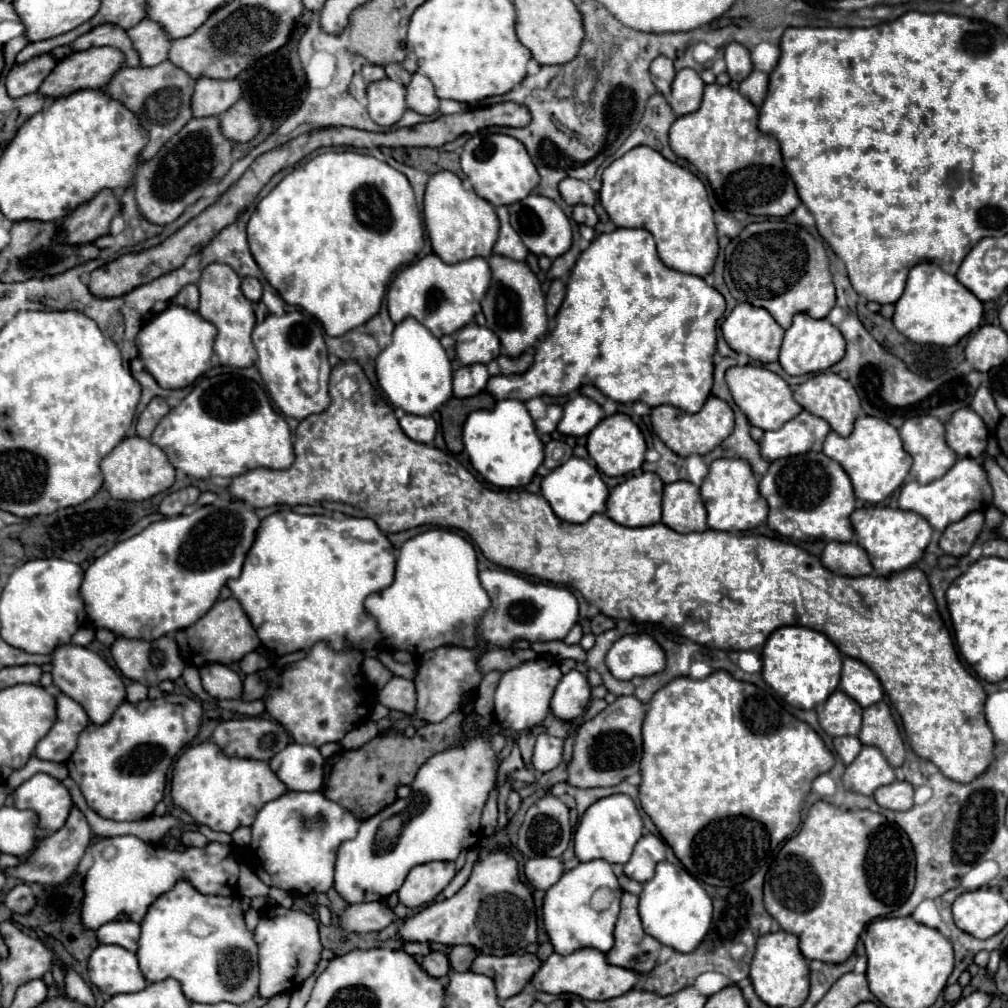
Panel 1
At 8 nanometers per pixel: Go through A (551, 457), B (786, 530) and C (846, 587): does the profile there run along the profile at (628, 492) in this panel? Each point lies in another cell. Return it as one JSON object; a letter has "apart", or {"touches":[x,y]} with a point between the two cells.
{"A":"apart","B":"apart","C":{"touches":[628,525]}}

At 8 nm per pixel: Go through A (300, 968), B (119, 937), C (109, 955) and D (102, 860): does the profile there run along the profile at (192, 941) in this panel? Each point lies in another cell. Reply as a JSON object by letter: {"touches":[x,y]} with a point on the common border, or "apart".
{"A":{"touches":[257,962]},"B":{"touches":[138,937]},"C":{"touches":[140,969]},"D":{"touches":[191,885]}}

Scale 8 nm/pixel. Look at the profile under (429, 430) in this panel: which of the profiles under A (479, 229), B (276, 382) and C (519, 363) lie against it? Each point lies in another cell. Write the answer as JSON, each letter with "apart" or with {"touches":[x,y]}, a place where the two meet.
{"A":"apart","B":"apart","C":"apart"}

